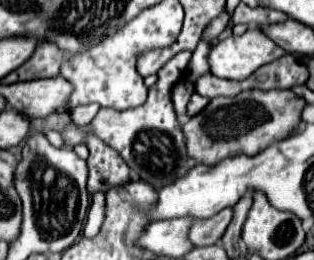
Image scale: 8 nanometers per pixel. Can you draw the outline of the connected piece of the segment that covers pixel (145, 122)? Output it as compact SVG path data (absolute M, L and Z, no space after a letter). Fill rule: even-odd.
M183 51L177 57L173 57L161 71L157 83L149 89L149 97L143 105L117 111L117 109L101 109L93 123L87 127L75 127L73 123L63 131L63 139L69 147L83 143L85 135L93 131L99 139L103 139L107 145L119 151L119 155L125 159L129 169L133 171L133 177L139 177L141 181L151 183L153 189L161 189L163 185L171 185L171 181L177 181L179 177L187 175L187 169L191 169L191 157L187 157L185 137L181 131L181 125L177 121L177 115L173 111L171 101L171 87L183 79L183 71L187 69L189 53Z

